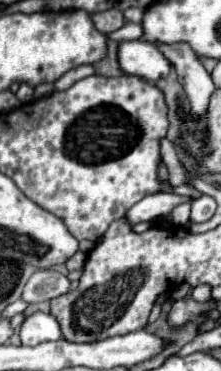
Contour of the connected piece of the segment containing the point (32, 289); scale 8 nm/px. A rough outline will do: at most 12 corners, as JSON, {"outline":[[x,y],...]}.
{"outline":[[53,269],[37,271],[21,299],[41,303],[67,293],[69,279]]}

